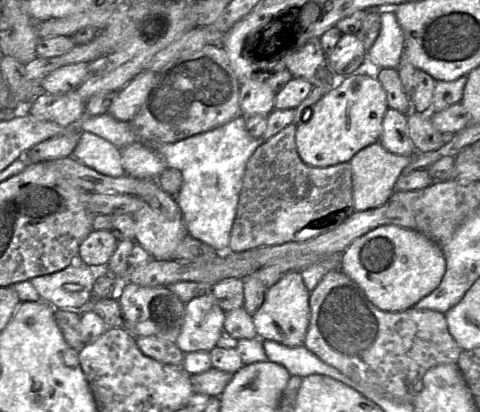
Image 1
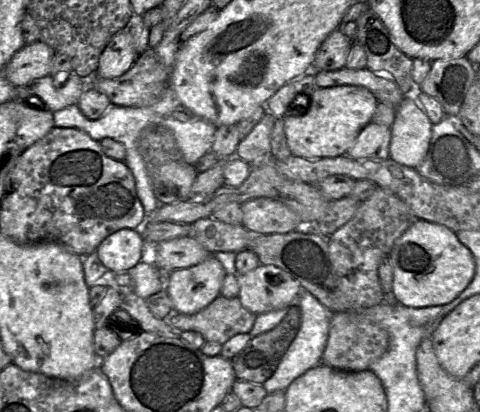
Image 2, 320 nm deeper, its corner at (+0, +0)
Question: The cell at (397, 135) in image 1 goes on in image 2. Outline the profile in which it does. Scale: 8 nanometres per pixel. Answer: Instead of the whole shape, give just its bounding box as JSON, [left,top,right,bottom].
[346,122,391,160]

